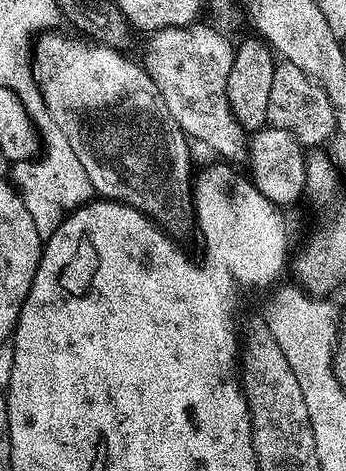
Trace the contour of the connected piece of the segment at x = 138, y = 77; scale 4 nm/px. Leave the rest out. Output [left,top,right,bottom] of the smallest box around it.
[31,31,193,231]

